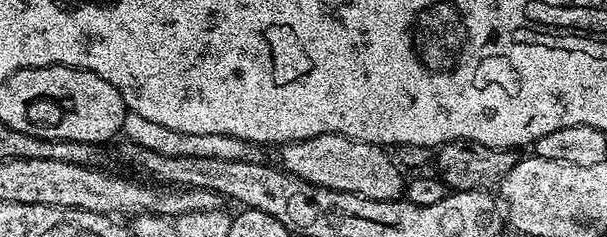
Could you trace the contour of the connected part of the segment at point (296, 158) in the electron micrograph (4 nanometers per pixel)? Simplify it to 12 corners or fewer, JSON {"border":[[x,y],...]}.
{"border":[[320,134],[281,145],[281,167],[328,190],[397,200],[383,145]]}

